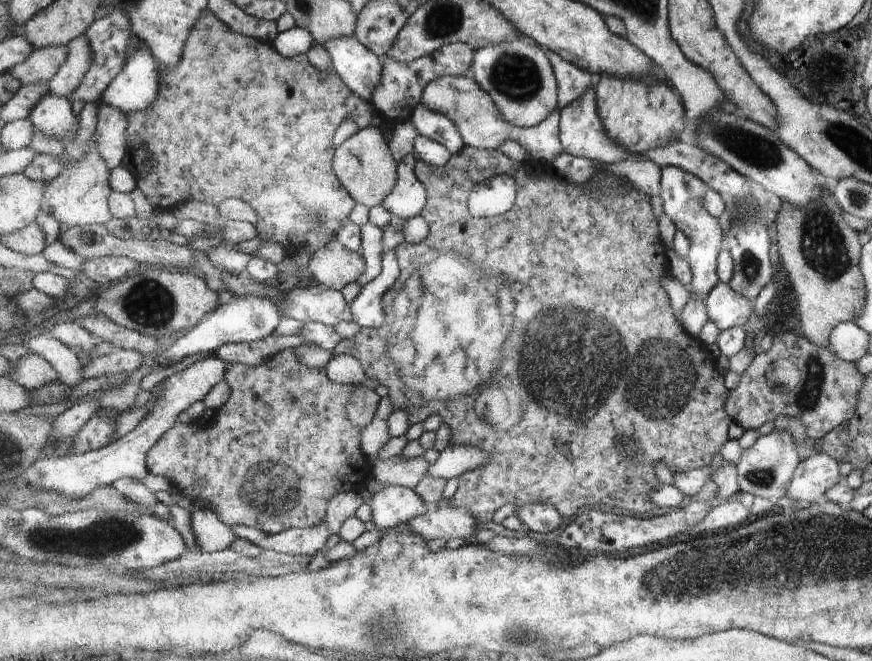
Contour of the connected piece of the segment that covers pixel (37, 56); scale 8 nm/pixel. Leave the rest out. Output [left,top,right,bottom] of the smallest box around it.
[11,46,68,85]

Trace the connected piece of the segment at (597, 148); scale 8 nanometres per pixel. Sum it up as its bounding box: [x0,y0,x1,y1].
[560,88,633,165]

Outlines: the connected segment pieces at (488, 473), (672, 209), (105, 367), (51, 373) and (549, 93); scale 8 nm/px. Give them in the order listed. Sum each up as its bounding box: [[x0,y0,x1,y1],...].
[[332,145,729,522],[660,167,725,299],[82,348,143,379],[11,353,61,390],[469,37,560,127]]

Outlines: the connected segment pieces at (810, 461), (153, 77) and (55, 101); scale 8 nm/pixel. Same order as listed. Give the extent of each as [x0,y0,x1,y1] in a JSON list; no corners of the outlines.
[[786,453,844,504],[102,41,161,113],[29,92,82,147]]

